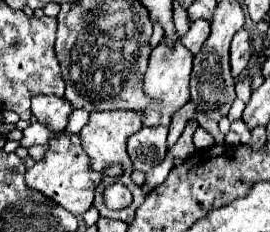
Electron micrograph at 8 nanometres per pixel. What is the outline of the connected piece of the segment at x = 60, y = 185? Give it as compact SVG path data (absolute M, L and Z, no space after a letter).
M56 136L54 140L50 140L50 150L46 152L44 160L36 162L32 168L26 170L26 188L44 194L46 198L54 200L76 216L82 216L92 206L98 182L100 174L90 170L86 152L80 144L80 136Z

